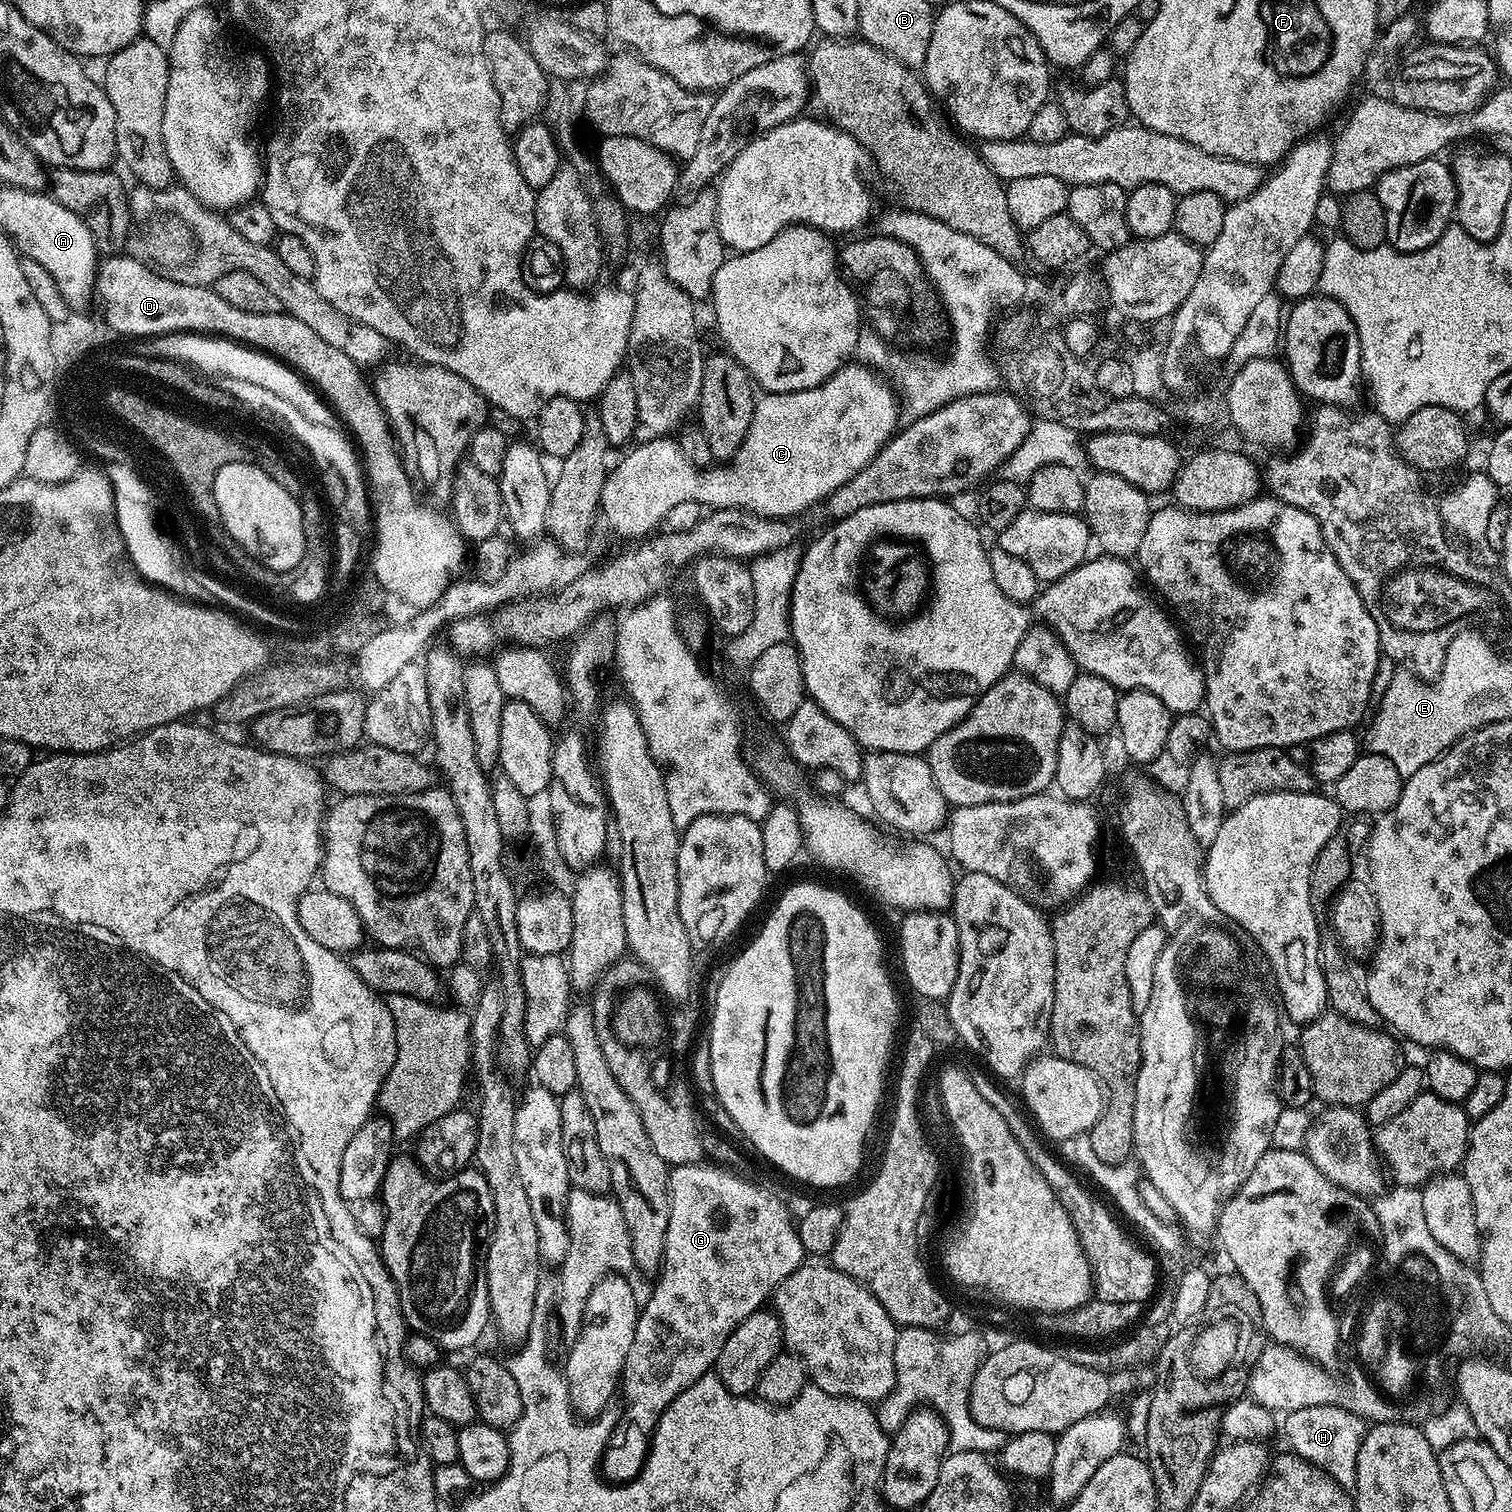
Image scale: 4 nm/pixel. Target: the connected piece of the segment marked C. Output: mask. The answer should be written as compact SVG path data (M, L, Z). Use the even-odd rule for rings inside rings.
M849 362L817 388L761 395L756 401L754 418L750 418L746 438L732 459L719 466L694 467L672 438L648 438L645 444L637 443L628 450L633 452L625 451L616 469L613 467L607 473L601 490L599 519L604 519L610 531L632 540L628 542L636 542L653 535L659 529L656 527L667 521L670 510L674 510L678 502L691 500L708 510L738 508L769 518L799 517L807 508L827 500L842 482L850 482L850 478L869 464L897 431L900 408L896 405L896 396L879 379L883 380L873 369L859 362Z

